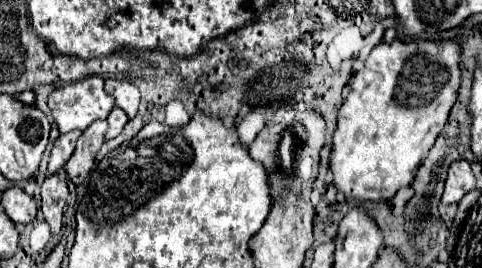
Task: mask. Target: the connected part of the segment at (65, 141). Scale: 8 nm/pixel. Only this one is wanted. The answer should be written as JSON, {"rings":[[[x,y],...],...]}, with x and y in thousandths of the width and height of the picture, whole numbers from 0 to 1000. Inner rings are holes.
{"rings":[[[151,485],[151,493],[127,500],[114,522],[110,560],[106,560],[106,590],[102,590],[102,649],[114,649],[118,634],[127,634],[135,619],[135,604],[151,575],[151,552],[156,552],[156,530],[164,507],[168,507],[168,485]]]}

